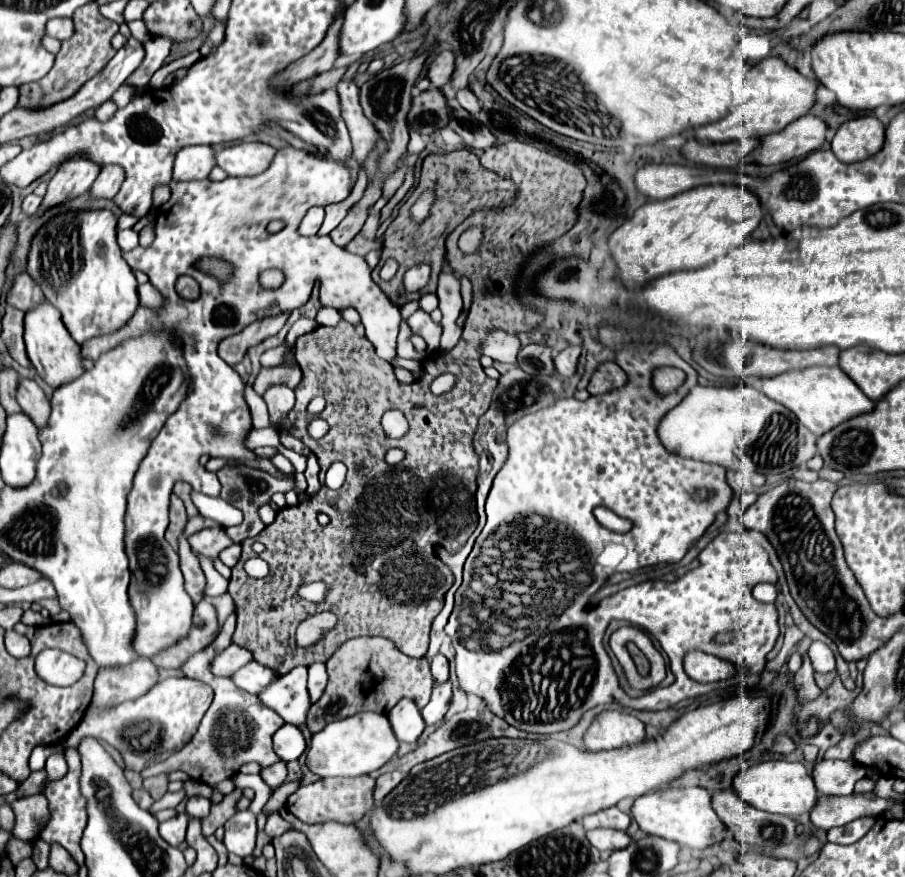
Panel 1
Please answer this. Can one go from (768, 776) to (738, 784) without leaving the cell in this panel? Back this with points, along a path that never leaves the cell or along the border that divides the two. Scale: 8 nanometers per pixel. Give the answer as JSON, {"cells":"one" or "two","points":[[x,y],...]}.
{"cells":"one","points":[[753,783]]}

